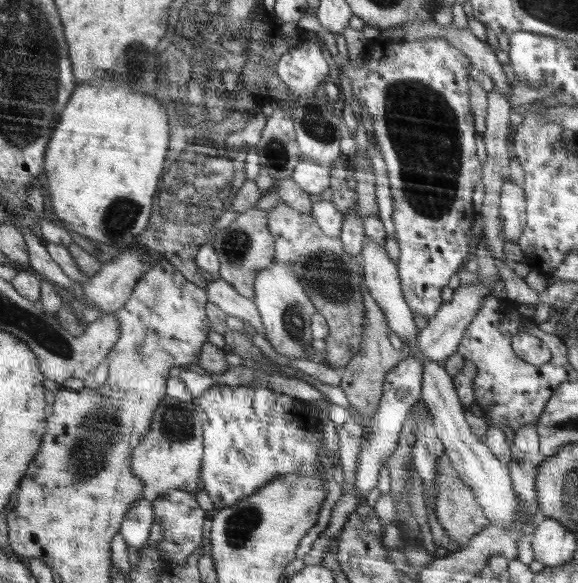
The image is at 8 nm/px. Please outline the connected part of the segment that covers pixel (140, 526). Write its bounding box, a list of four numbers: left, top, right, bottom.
[119,498,153,550]

